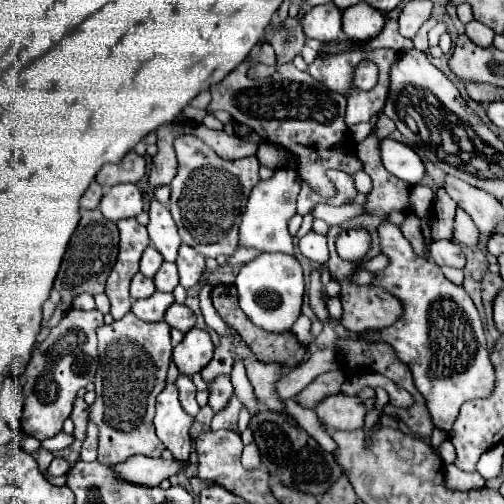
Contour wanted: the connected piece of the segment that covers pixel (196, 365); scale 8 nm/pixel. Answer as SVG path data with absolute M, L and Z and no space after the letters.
M192 328L190 332L186 332L184 340L174 348L172 360L178 366L180 374L194 376L210 362L212 356L214 356L214 342L210 334L206 330Z

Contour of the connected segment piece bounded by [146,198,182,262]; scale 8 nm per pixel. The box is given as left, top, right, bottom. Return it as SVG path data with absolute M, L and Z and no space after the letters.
M154 198L150 202L148 214L150 214L150 222L146 228L148 228L148 234L150 234L154 248L162 254L164 260L174 262L176 254L178 254L178 246L182 242L180 242L180 236L178 236L178 230L176 230L172 216L170 216L168 206Z

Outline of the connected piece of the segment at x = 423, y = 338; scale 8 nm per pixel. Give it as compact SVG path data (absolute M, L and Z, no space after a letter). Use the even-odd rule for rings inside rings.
M386 222L378 228L378 234L382 254L390 258L390 266L376 274L374 284L386 288L404 304L400 320L380 330L380 342L388 342L398 358L410 366L414 384L428 402L434 426L448 432L466 400L484 398L494 388L494 368L488 360L478 310L466 290L452 284L440 266L414 254L398 226Z

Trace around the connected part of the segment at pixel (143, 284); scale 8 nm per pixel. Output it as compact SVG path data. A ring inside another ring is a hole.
M140 272L132 278L130 296L132 296L134 300L138 300L138 298L148 298L148 296L152 296L154 292L156 292L156 288L154 288L154 282L152 282L150 278L142 276Z

